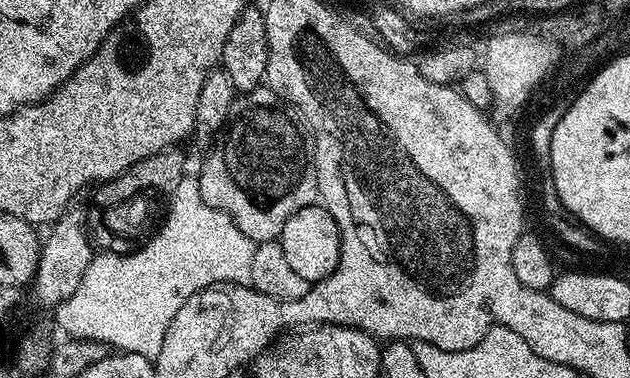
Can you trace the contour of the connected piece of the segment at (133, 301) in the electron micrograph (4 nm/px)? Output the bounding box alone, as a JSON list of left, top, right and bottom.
[58,177,256,361]

